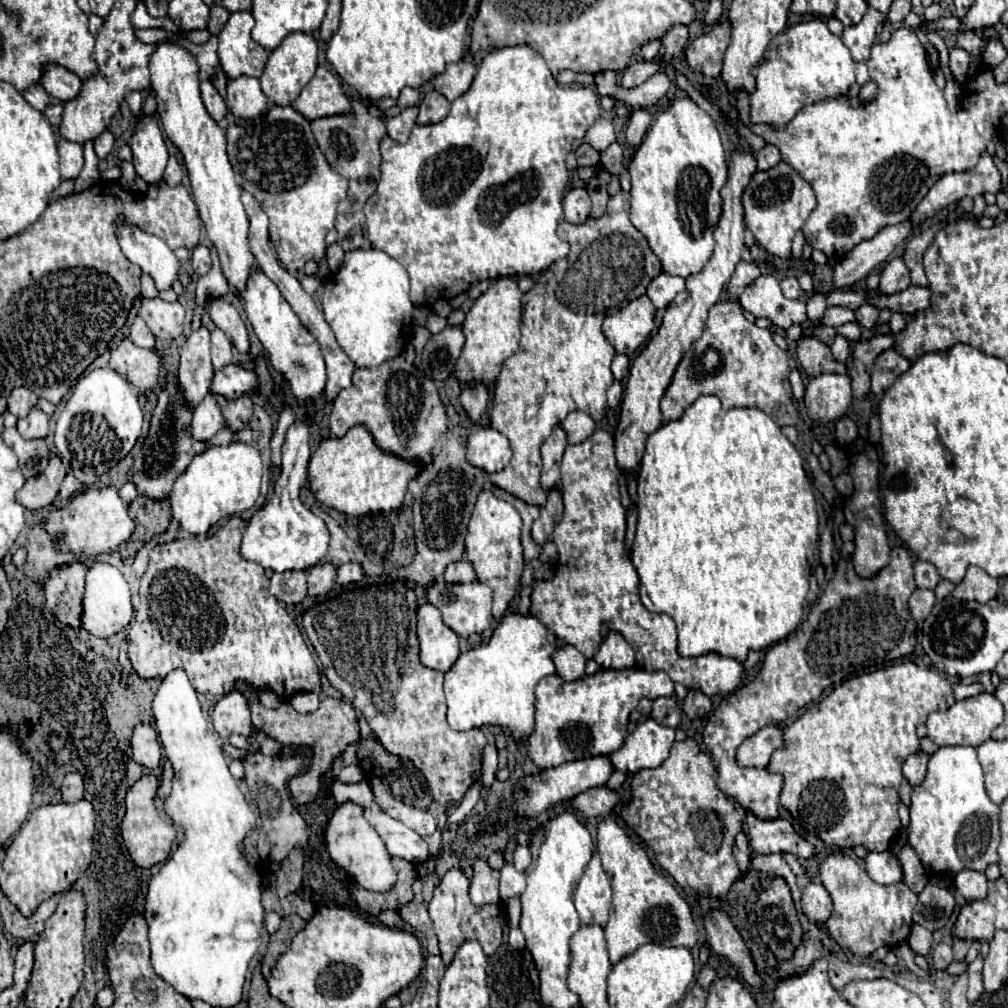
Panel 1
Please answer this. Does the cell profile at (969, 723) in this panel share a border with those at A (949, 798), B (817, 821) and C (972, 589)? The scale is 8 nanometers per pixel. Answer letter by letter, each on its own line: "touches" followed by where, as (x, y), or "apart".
A: touches (957, 745)
B: touches (938, 710)
C: apart

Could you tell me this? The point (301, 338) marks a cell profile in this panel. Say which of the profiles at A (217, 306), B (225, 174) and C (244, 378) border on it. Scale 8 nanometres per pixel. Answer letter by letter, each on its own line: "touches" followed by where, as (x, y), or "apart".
A: touches (245, 320)
B: touches (247, 278)
C: apart

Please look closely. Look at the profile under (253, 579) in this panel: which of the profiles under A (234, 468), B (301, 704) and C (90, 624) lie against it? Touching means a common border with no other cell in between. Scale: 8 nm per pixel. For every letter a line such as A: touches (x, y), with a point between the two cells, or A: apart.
A: touches (199, 535)
B: touches (304, 690)
C: touches (131, 618)

